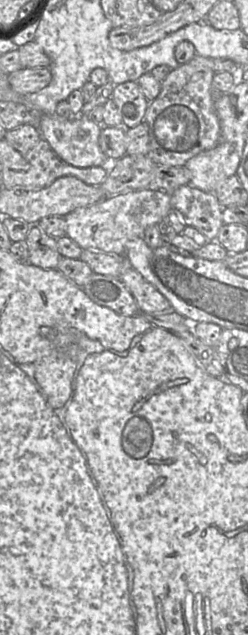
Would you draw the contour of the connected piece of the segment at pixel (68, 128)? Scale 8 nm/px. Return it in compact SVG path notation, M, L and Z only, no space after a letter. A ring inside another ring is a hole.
M40 114L37 118L37 127L42 139L49 143L52 150L64 162L78 168L102 166L107 166L109 168L109 159L99 146L99 136L102 129L100 124L82 115L75 116L72 119L62 119L56 114Z

